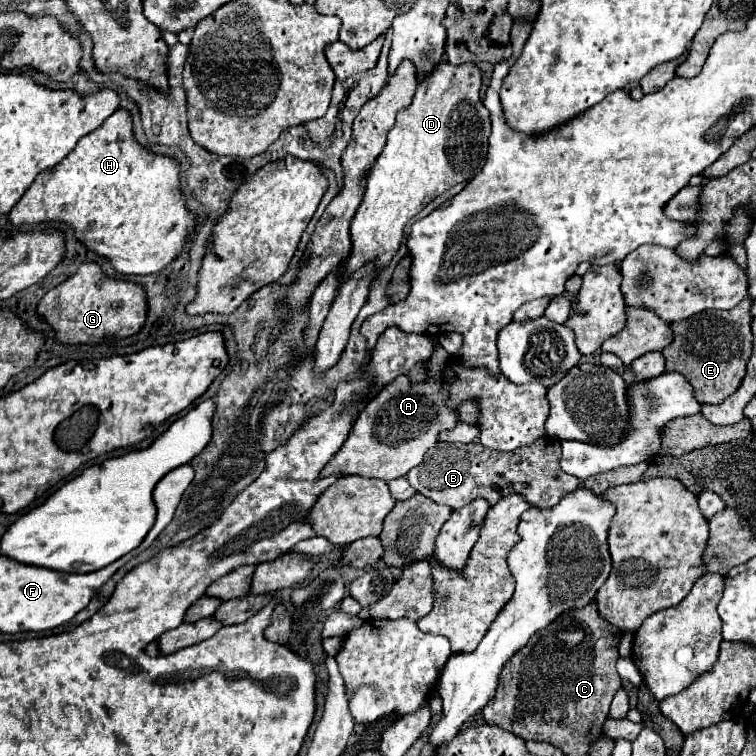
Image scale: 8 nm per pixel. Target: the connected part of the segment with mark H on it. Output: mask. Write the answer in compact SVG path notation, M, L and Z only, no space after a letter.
M117 110L95 132L83 136L75 150L65 156L55 168L41 172L31 188L23 194L21 202L9 212L13 224L39 224L47 220L61 220L75 228L77 240L89 250L107 256L121 274L153 274L163 270L171 260L179 256L197 226L197 214L185 206L185 196L179 188L181 164L177 158L149 152L133 134L133 120L129 110Z

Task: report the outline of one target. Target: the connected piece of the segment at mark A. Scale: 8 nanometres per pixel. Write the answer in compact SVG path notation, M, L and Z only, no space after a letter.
M437 346L435 354L427 362L427 378L423 382L411 382L409 376L399 376L387 384L359 414L347 442L323 468L323 474L359 474L365 478L393 480L405 476L413 466L423 462L423 456L429 448L437 444L441 430L455 428L459 418L457 412L447 404L449 392L447 382L443 380L449 354Z

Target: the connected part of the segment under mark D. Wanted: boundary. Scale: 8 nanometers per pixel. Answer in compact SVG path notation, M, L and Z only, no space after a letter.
M439 62L435 70L419 82L413 102L397 114L397 122L387 136L387 144L369 172L361 206L351 222L353 248L351 256L345 262L343 278L351 276L351 272L369 262L377 266L377 272L383 266L387 266L399 250L405 224L415 214L419 214L435 196L443 194L455 184L469 182L481 170L487 156L487 138L491 132L491 122L487 108L481 104L479 90L481 90L481 70L477 68L477 64L455 66L449 62Z

